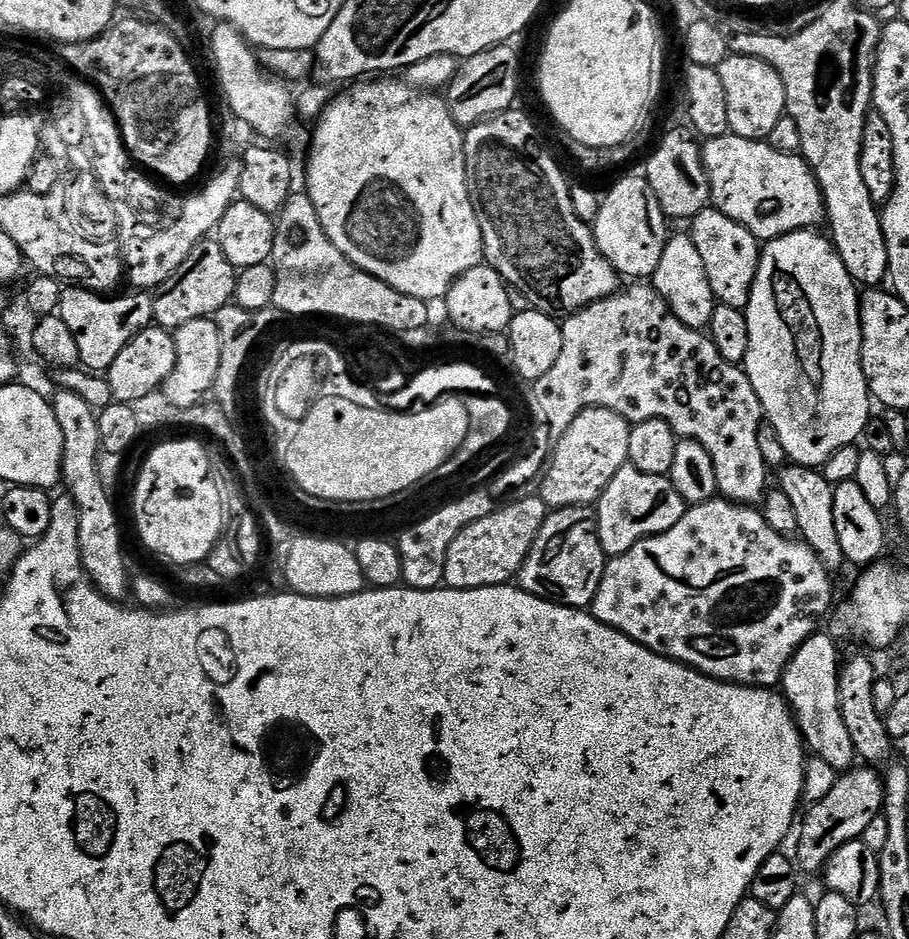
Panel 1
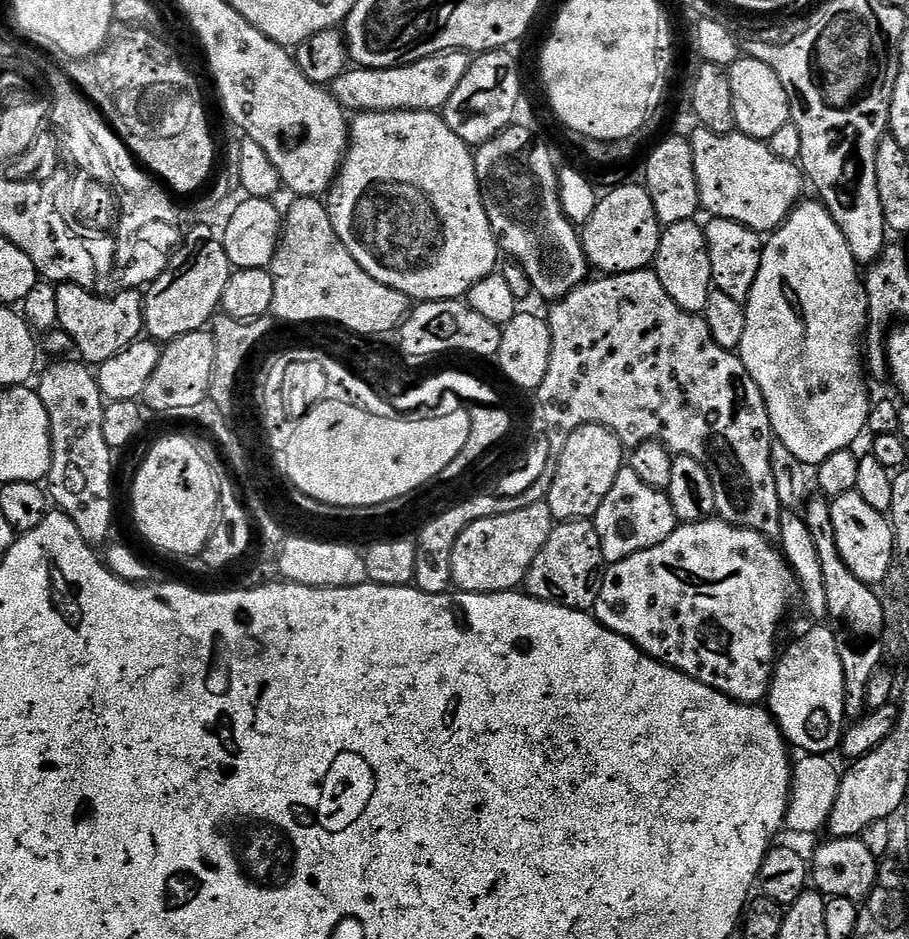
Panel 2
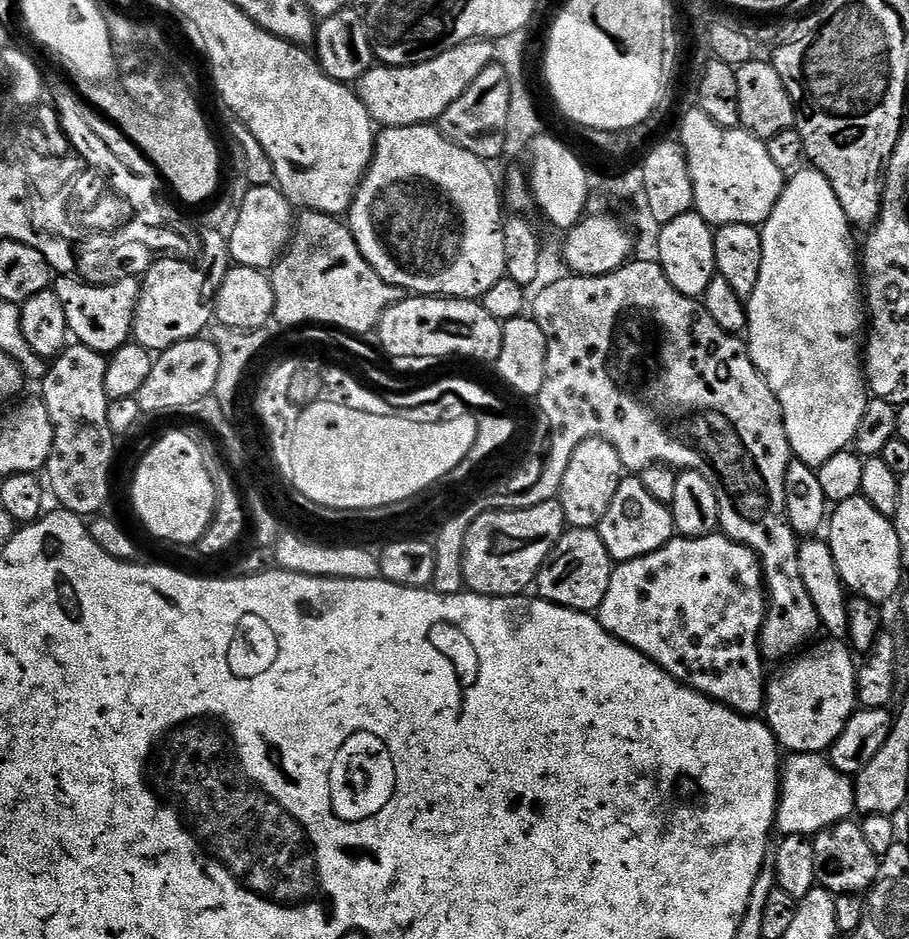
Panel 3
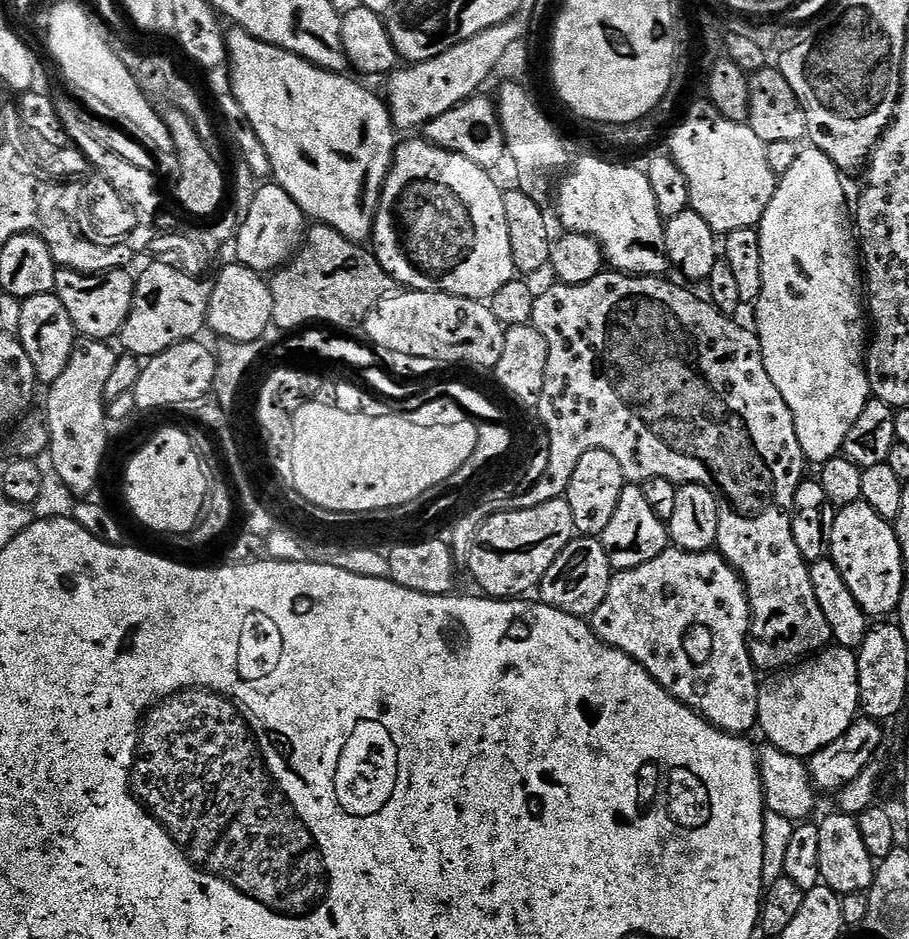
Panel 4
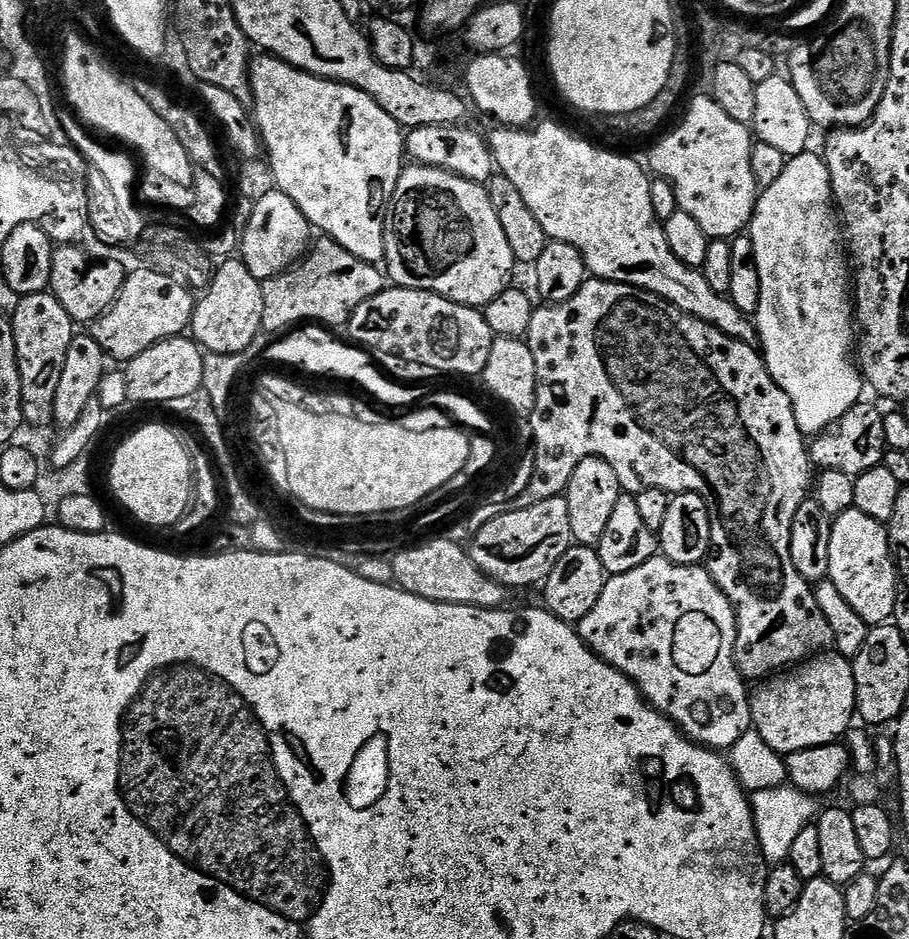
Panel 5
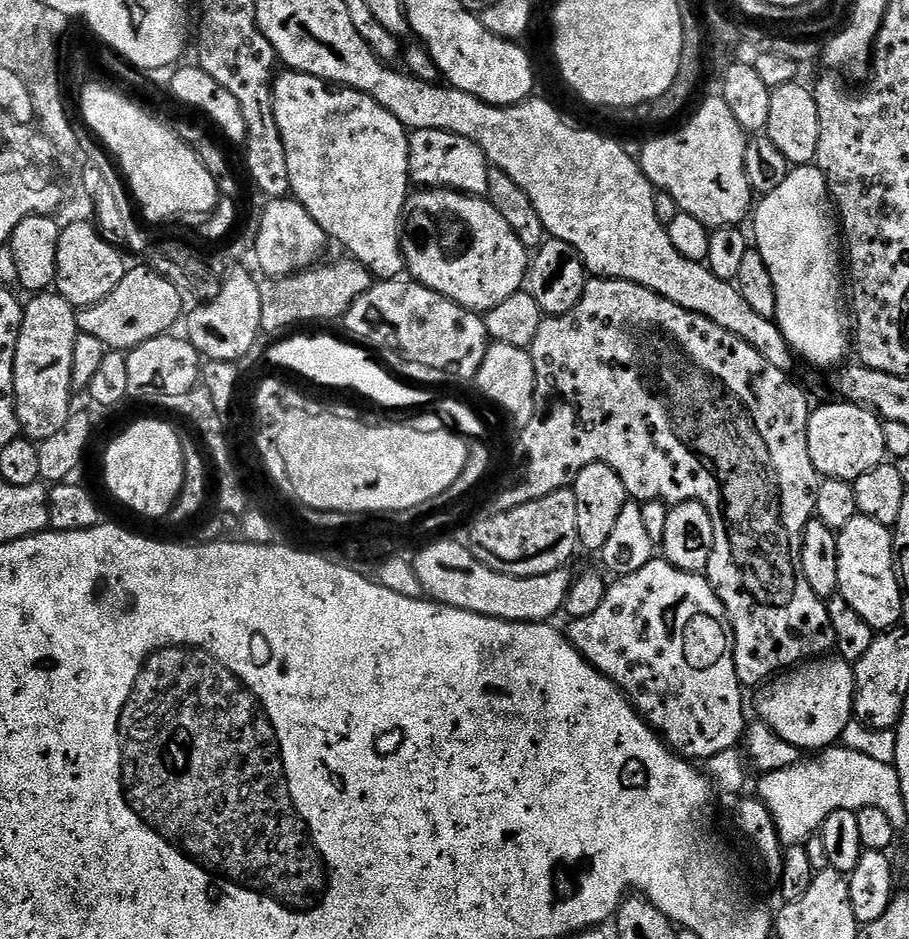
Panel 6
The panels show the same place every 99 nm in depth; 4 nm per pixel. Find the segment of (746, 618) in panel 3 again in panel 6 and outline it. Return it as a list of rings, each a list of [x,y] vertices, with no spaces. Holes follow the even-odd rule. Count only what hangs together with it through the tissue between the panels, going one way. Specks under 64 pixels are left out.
[[[654,558],[642,570],[634,570],[634,574],[613,579],[608,584],[606,598],[602,598],[602,606],[581,620],[572,620],[566,628],[566,635],[584,659],[596,667],[606,678],[610,678],[622,689],[632,707],[643,716],[650,727],[660,733],[665,744],[678,756],[683,756],[689,762],[706,762],[714,754],[722,754],[722,750],[730,750],[741,743],[746,732],[744,720],[744,692],[736,667],[734,666],[734,650],[732,649],[732,627],[728,621],[726,610],[718,598],[718,594],[710,586],[707,575],[694,572],[683,572],[675,568],[663,558]]]

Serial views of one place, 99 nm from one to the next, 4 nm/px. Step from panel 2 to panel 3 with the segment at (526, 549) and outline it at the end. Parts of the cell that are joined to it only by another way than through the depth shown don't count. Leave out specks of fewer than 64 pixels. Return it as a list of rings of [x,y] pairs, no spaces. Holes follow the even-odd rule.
[[[559,499],[547,500],[538,506],[505,512],[484,512],[470,526],[464,542],[462,554],[462,574],[467,591],[483,596],[519,596],[527,593],[535,585],[540,567],[548,561],[557,542],[566,531],[564,511]]]

